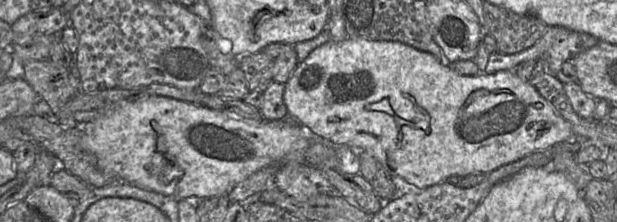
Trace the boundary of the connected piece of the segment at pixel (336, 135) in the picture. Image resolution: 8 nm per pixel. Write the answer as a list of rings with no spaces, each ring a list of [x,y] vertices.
[[[348,37],[341,42],[332,40],[326,42],[314,49],[304,61],[297,65],[284,84],[283,102],[288,112],[287,118],[298,122],[318,139],[331,141],[339,146],[348,146],[356,151],[370,153],[389,175],[402,178],[410,189],[425,189],[443,183],[453,176],[488,174],[501,166],[519,161],[532,153],[553,148],[575,137],[570,123],[559,115],[531,83],[521,80],[514,74],[514,71],[501,70],[493,74],[480,72],[475,76],[463,76],[455,72],[445,60],[440,61],[428,52],[398,41],[376,41]]]

